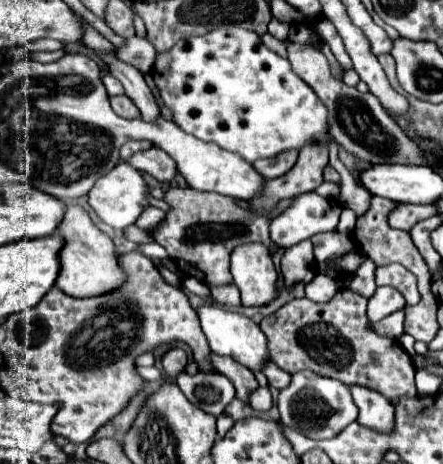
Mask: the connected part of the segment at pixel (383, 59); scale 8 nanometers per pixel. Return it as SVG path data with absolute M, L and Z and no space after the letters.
M381 54L381 56L379 56L379 62L381 62L381 66L383 66L383 70L385 70L387 78L389 78L389 84L391 84L399 94L403 94L401 86L397 84L397 78L395 78L395 60L393 60L393 56L391 56L391 54Z

